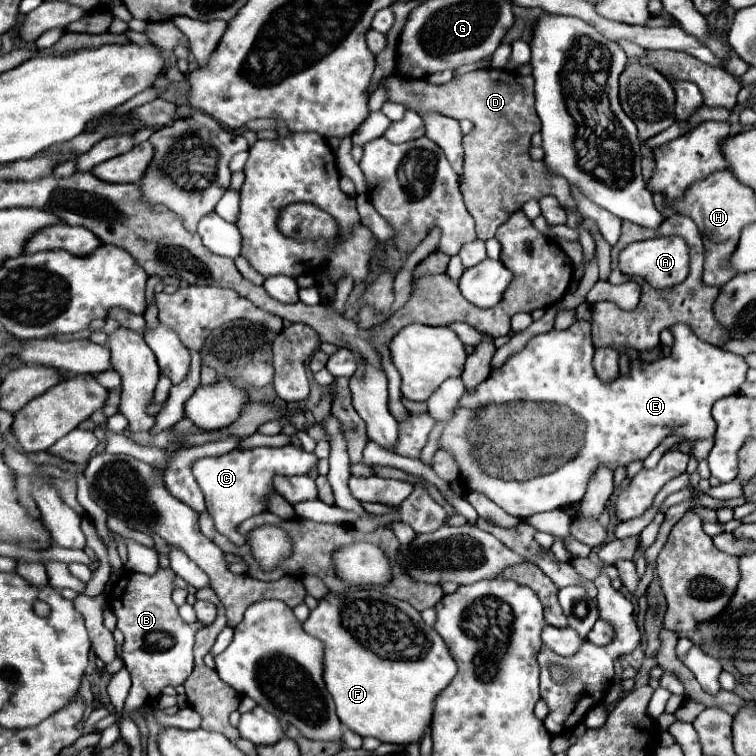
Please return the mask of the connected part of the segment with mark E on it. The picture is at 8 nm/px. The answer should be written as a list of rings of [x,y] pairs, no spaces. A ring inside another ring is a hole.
[[[576,321],[568,329],[552,329],[532,337],[526,347],[508,357],[500,369],[492,369],[486,381],[476,389],[466,391],[460,397],[458,409],[444,425],[440,449],[454,455],[464,489],[484,493],[506,513],[526,519],[534,513],[580,503],[588,481],[600,467],[614,471],[632,461],[644,461],[668,435],[678,435],[688,441],[712,439],[716,423],[710,409],[716,399],[740,391],[748,365],[744,363],[744,357],[700,341],[684,323],[674,323],[668,329],[674,335],[672,353],[668,357],[654,363],[636,359],[632,361],[630,375],[618,375],[608,383],[596,375],[592,365],[595,347],[590,337],[590,323]],[[508,401],[548,401],[568,405],[586,423],[584,447],[572,461],[548,475],[536,473],[536,477],[528,481],[518,481],[518,477],[508,479],[508,471],[520,475],[520,447],[500,439],[494,441],[494,445],[488,445],[486,451],[482,447],[472,447],[464,433],[468,419],[476,415],[478,407]],[[474,449],[478,459],[474,457]]]

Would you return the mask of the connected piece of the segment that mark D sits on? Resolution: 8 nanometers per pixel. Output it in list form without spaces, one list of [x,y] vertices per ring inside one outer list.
[[[478,69],[464,73],[462,77],[456,77],[444,85],[432,85],[428,81],[400,81],[396,75],[388,77],[388,93],[390,101],[402,103],[408,109],[414,111],[438,111],[442,115],[454,117],[454,119],[468,119],[474,123],[474,129],[464,135],[462,147],[464,147],[464,169],[462,169],[462,181],[460,181],[460,193],[464,197],[464,205],[468,213],[476,219],[476,233],[478,239],[488,241],[494,237],[496,229],[508,221],[512,213],[516,213],[528,199],[540,199],[544,195],[554,195],[560,205],[566,205],[576,211],[572,195],[568,193],[568,181],[562,175],[552,173],[544,161],[534,161],[530,157],[530,139],[534,133],[540,131],[540,119],[534,111],[534,93],[532,93],[532,75],[520,75],[520,73],[506,73],[500,81],[496,81],[496,69]]]

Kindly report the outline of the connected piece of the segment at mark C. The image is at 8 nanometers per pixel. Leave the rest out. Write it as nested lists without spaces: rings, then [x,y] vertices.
[[[288,443],[284,447],[256,447],[244,451],[230,451],[220,457],[208,457],[196,461],[192,473],[206,497],[206,509],[214,519],[216,531],[227,537],[234,545],[238,545],[238,523],[244,519],[266,511],[266,495],[274,491],[272,477],[274,475],[306,475],[310,467],[316,463],[316,455],[306,453],[302,447]]]

